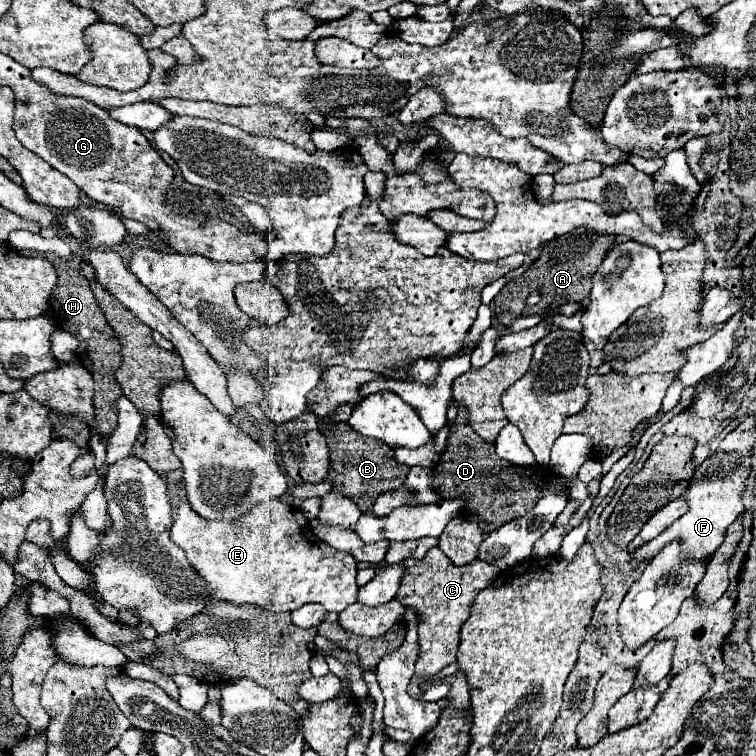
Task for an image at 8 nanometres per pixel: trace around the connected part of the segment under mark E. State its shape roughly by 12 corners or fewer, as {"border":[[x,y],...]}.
{"border":[[280,500],[170,538],[218,600],[342,612],[354,556]]}

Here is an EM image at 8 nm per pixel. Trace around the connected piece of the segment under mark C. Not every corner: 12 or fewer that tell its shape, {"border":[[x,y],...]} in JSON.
{"border":[[439,549],[404,561],[398,602],[422,616],[416,676],[456,660],[460,628],[500,574]]}

